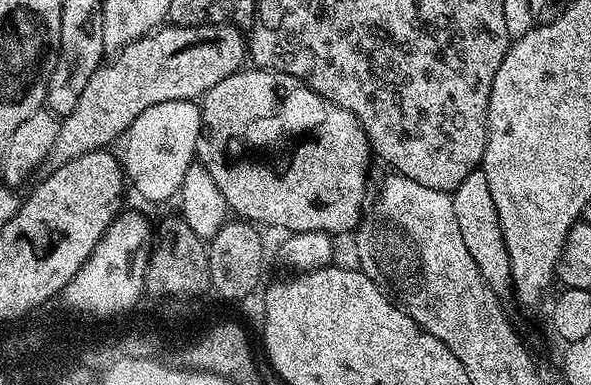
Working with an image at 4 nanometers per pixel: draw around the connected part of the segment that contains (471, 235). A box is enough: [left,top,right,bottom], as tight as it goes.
[450,169,513,297]

